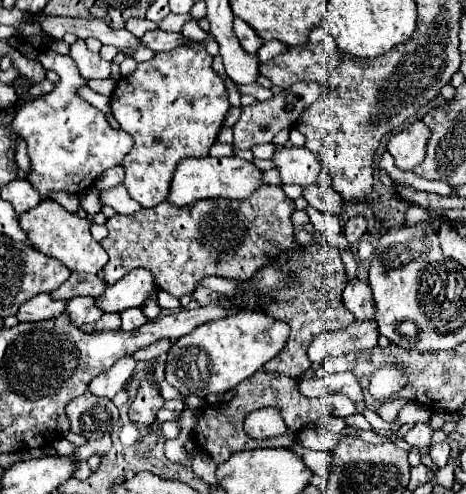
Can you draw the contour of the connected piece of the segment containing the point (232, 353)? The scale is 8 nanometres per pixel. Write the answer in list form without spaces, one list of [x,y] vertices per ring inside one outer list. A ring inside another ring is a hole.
[[[240,311],[224,319],[208,321],[180,337],[170,347],[166,359],[166,381],[186,397],[206,397],[210,393],[232,391],[282,351],[288,333],[290,327],[284,321],[272,319],[260,311]]]

